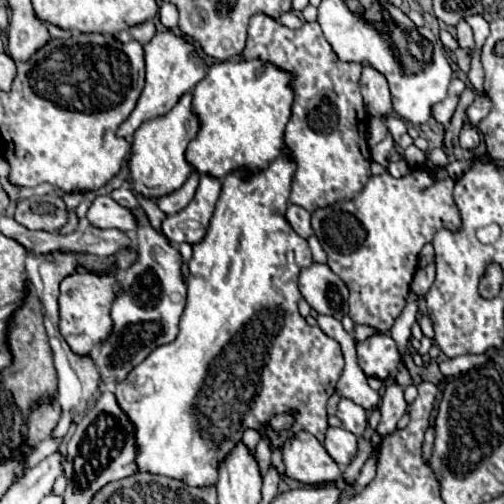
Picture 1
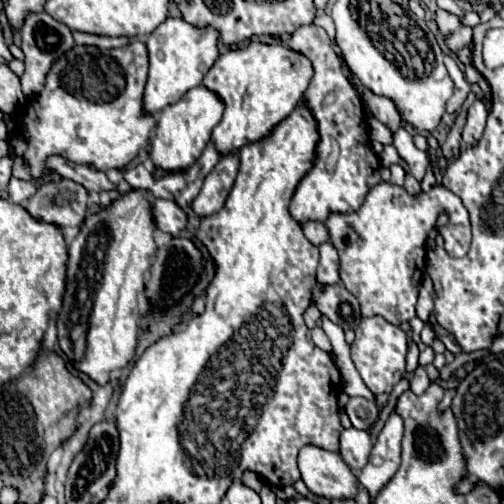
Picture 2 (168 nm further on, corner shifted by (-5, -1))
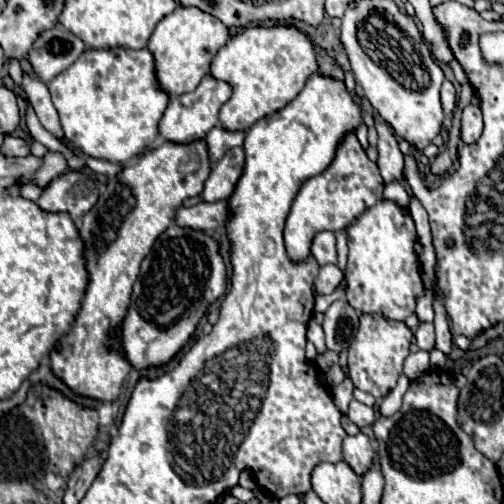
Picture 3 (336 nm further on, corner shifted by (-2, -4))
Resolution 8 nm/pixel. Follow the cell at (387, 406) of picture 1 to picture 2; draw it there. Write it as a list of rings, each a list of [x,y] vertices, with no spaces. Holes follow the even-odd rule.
[[[390,413],[388,421],[384,423],[374,443],[366,467],[358,473],[358,481],[368,491],[370,501],[374,501],[376,493],[392,479],[396,469],[400,467],[402,433],[404,433],[402,417],[398,413]]]

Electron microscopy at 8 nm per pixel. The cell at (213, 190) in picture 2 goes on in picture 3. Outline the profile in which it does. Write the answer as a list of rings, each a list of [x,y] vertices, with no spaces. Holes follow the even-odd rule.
[[[231,148],[213,166],[209,178],[205,180],[205,186],[203,186],[203,192],[201,192],[201,200],[203,202],[227,200],[229,192],[233,192],[233,184],[237,184],[237,180],[241,176],[241,164],[245,164],[241,148]]]

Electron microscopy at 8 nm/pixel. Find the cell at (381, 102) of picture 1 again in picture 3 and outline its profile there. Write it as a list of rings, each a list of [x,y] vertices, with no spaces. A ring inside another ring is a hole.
[[[373,112],[373,120],[379,132],[377,166],[381,170],[381,176],[387,184],[393,180],[403,180],[403,154],[399,150],[395,134],[391,126],[379,116],[379,112]]]

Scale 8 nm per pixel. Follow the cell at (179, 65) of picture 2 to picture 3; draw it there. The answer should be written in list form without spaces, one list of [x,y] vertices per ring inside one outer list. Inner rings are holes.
[[[177,6],[171,14],[167,14],[153,30],[149,38],[149,52],[155,58],[155,76],[159,88],[169,96],[179,96],[185,92],[193,92],[203,76],[209,74],[209,64],[213,56],[225,46],[229,30],[221,20],[197,10],[197,8],[181,8]]]

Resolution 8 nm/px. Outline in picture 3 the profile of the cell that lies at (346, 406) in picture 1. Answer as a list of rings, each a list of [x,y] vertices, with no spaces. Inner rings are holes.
[[[351,400],[347,418],[349,418],[353,424],[357,424],[359,428],[363,428],[363,426],[369,426],[369,424],[375,422],[375,412],[373,412],[373,408],[369,408],[369,406],[365,406],[365,404],[357,402],[357,400]]]

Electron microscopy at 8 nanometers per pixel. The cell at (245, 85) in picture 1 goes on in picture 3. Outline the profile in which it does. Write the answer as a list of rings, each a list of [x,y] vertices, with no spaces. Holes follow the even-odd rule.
[[[251,26],[233,36],[211,62],[211,76],[233,88],[231,98],[219,112],[219,122],[229,132],[247,132],[257,120],[285,108],[317,72],[317,60],[309,36],[297,28]]]

